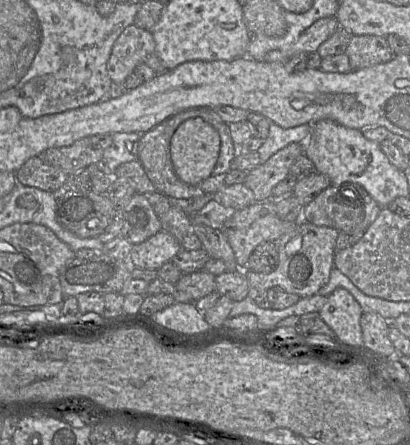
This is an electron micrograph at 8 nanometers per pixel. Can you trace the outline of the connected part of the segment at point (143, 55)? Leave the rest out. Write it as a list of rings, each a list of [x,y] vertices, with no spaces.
[[[130,25],[113,45],[107,62],[107,72],[112,82],[123,86],[126,78],[140,64],[146,64],[156,75],[167,71],[156,53],[152,33]]]

